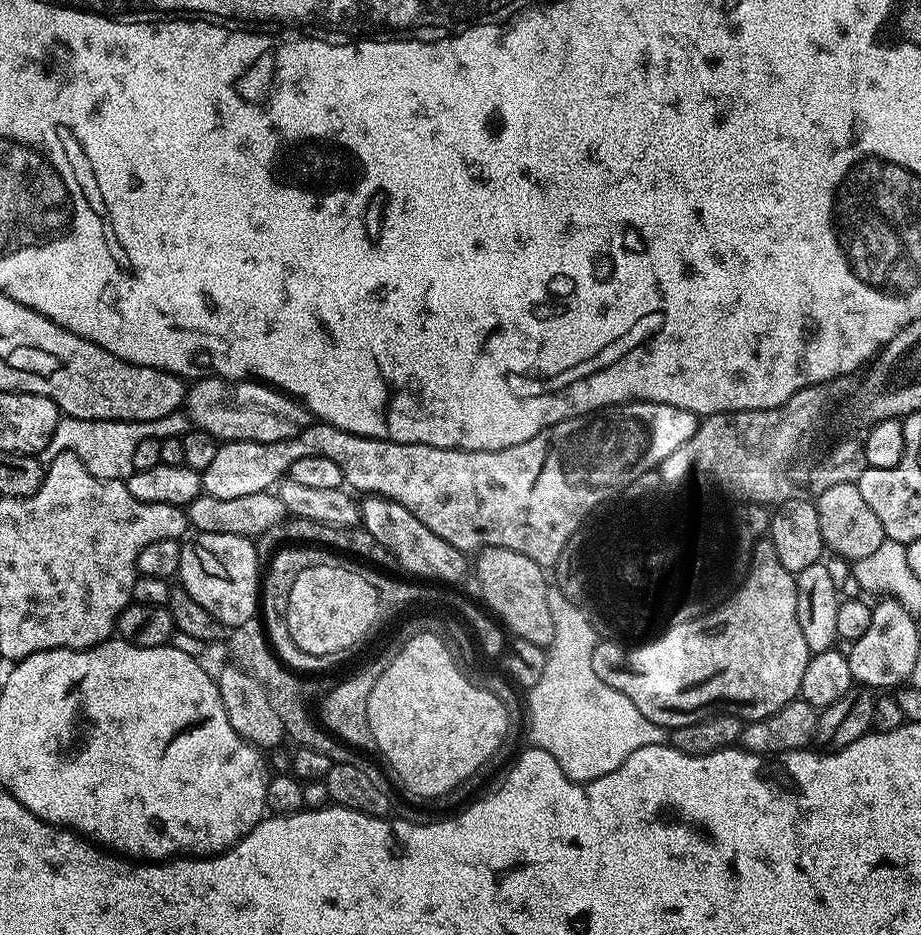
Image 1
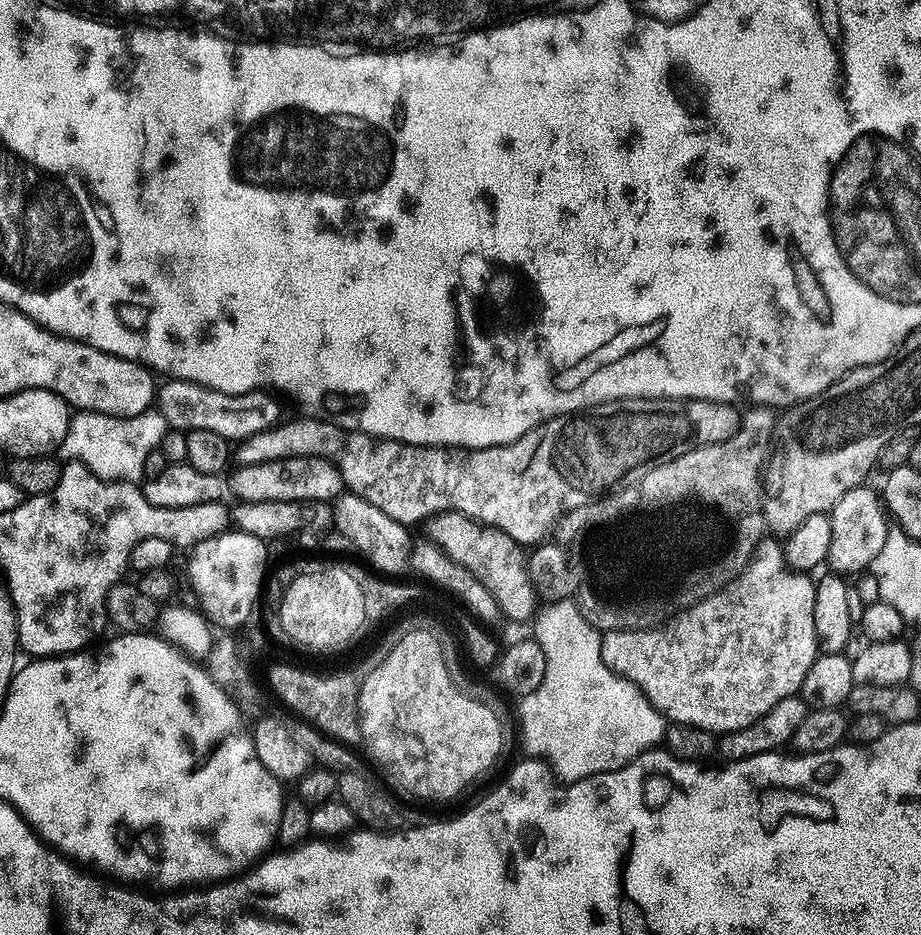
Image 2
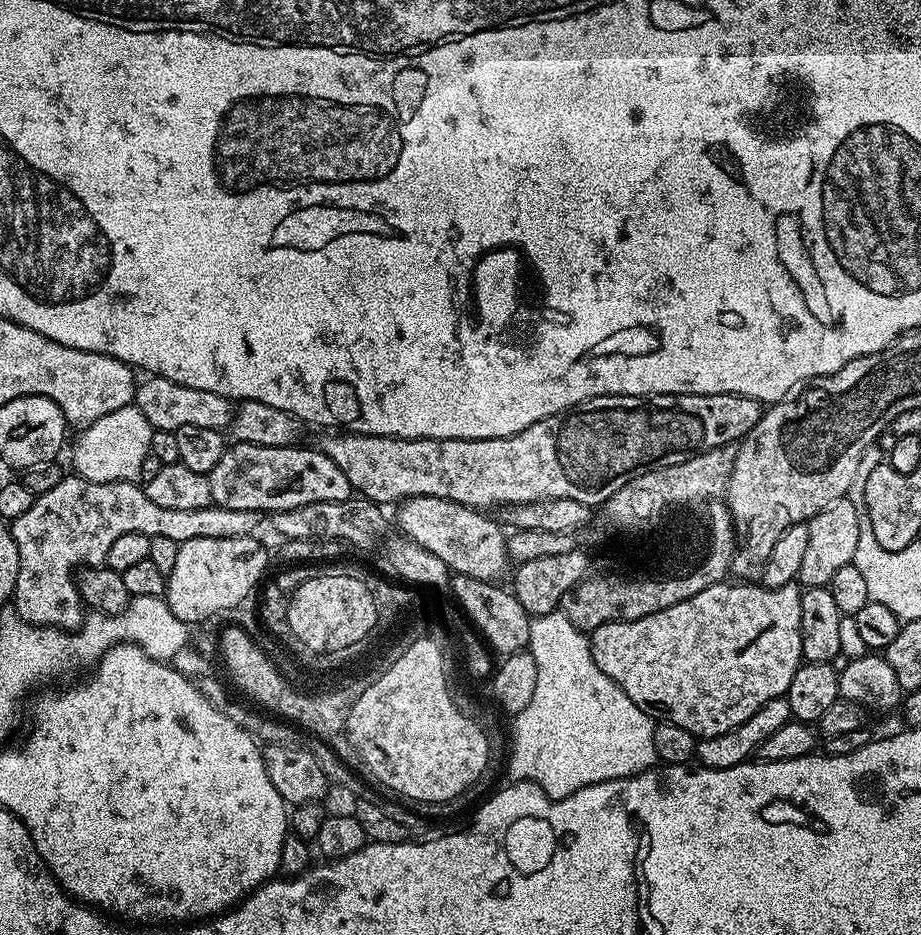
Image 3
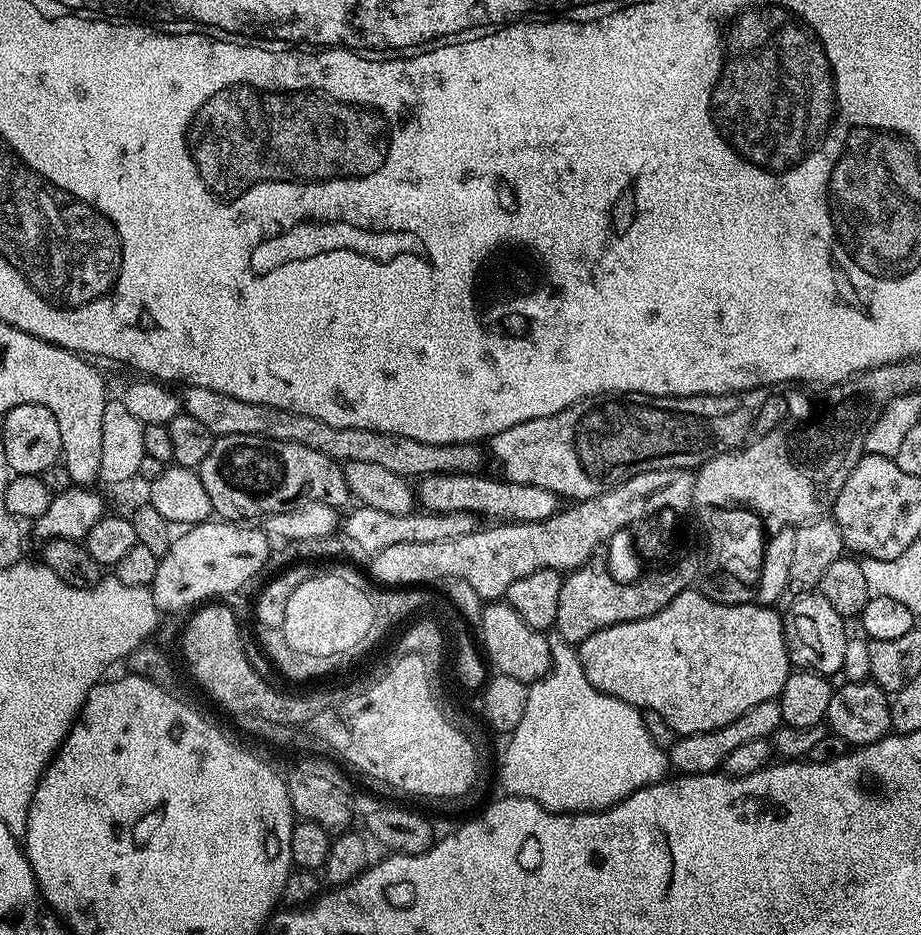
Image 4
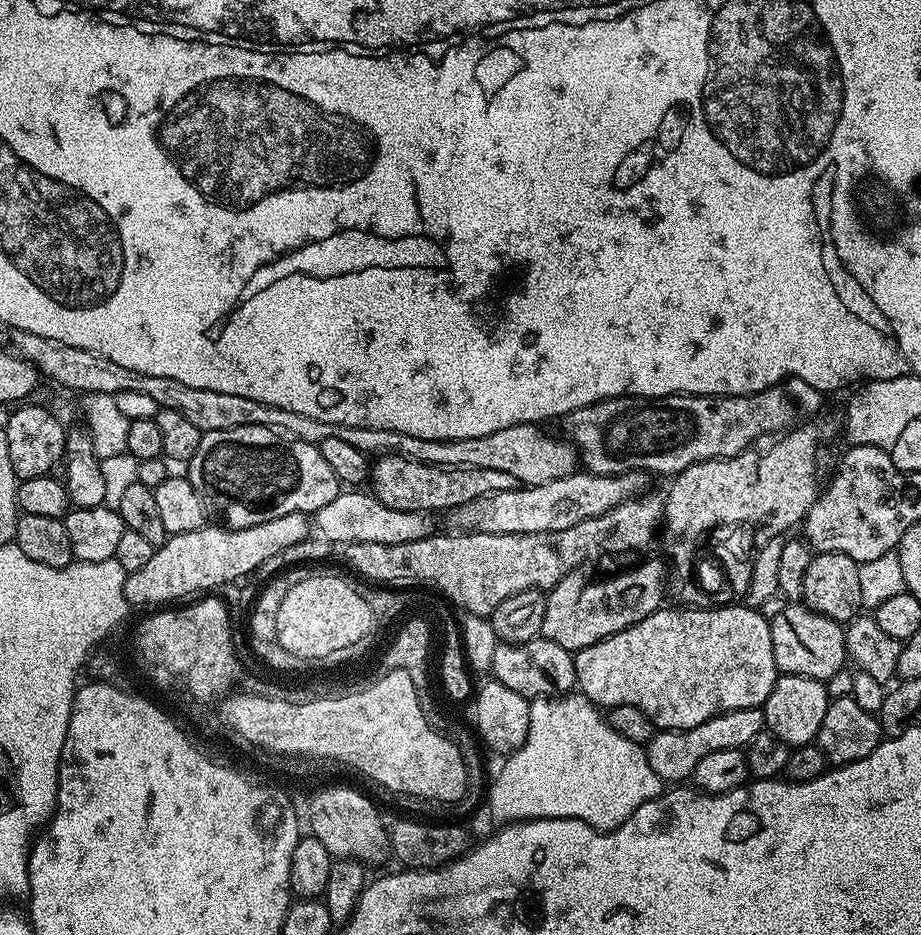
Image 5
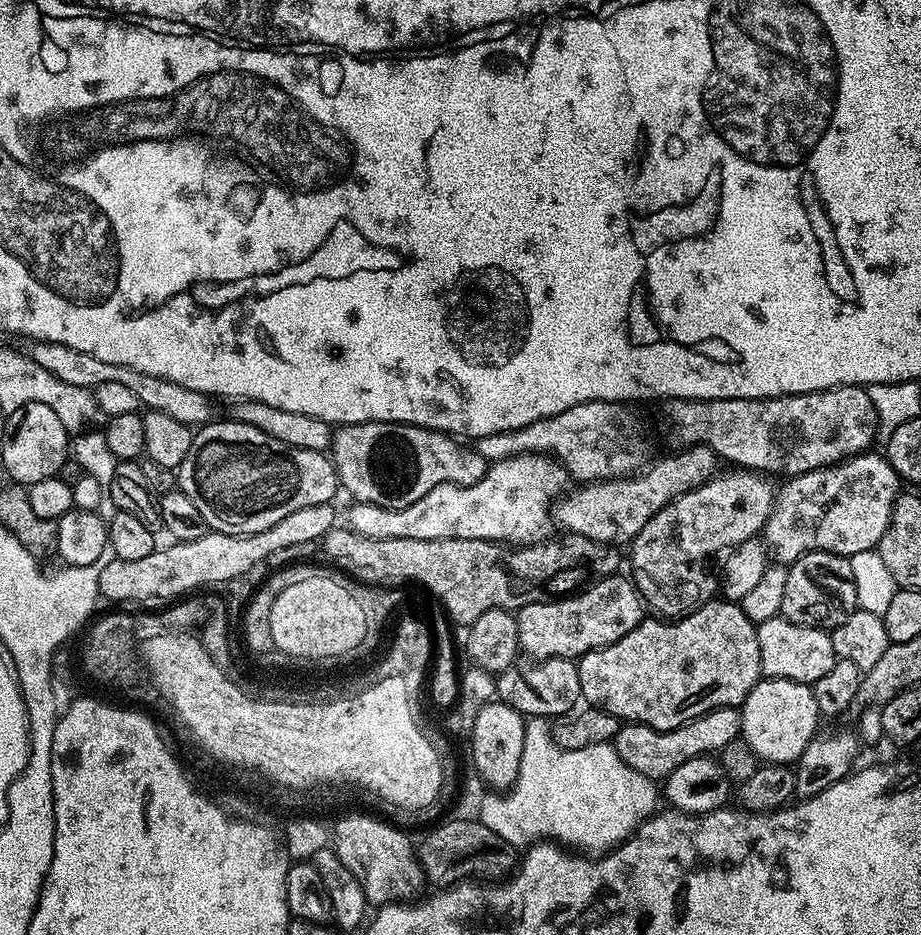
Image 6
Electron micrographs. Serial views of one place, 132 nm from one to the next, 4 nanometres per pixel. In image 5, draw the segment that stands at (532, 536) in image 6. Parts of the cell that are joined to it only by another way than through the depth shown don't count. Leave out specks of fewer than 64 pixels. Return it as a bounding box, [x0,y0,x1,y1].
[314,490,433,546]

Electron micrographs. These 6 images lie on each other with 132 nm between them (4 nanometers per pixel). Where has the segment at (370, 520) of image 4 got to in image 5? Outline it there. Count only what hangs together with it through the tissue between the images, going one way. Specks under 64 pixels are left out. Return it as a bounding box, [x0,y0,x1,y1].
[446,470,649,534]

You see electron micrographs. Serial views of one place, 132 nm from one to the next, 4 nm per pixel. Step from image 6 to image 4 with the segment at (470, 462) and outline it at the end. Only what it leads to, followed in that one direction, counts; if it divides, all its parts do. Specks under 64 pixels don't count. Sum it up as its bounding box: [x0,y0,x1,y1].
[418,472,562,524]

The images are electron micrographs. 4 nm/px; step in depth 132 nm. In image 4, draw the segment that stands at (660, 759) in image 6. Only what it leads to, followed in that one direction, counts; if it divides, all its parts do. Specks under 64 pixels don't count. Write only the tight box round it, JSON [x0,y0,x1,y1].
[670,699,783,776]

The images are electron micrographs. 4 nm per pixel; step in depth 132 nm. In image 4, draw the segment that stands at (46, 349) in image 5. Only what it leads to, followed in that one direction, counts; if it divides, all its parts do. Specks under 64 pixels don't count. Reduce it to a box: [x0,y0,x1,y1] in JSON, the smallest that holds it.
[182,386,480,478]

